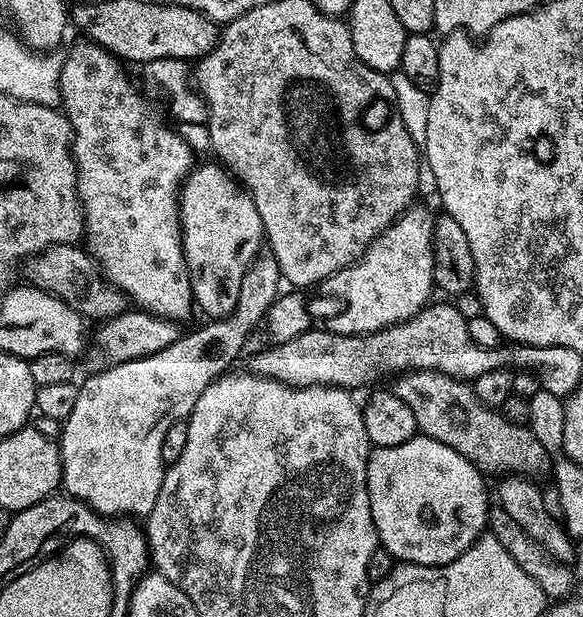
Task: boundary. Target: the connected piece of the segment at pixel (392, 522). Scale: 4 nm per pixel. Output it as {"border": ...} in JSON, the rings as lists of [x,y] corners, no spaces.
{"border":[[[417,436],[406,440],[406,444],[387,447],[388,462],[384,462],[384,458],[380,454],[383,453],[369,453],[368,467],[366,468],[366,488],[370,492],[370,512],[374,516],[374,528],[376,529],[379,545],[391,552],[393,559],[413,566],[445,566],[454,560],[458,560],[458,556],[462,556],[462,552],[466,552],[466,548],[473,546],[476,543],[476,539],[485,533],[486,527],[490,522],[490,505],[488,506],[488,498],[490,502],[490,490],[489,487],[488,490],[484,487],[484,481],[486,481],[485,475],[477,470],[473,462],[466,460],[466,456],[454,452],[454,448],[450,448],[433,438]]]}

